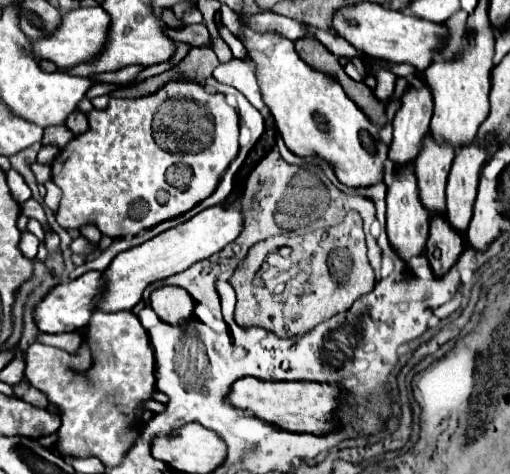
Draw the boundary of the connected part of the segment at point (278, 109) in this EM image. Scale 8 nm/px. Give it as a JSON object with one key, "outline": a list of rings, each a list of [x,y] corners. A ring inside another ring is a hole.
{"outline":[[[244,27],[246,49],[256,65],[256,77],[260,83],[262,99],[268,105],[276,129],[280,131],[286,147],[298,157],[318,157],[326,161],[338,181],[346,187],[370,187],[384,179],[388,145],[380,141],[378,127],[358,109],[358,105],[346,97],[340,83],[330,81],[324,73],[308,69],[296,55],[294,43],[276,33],[254,33]],[[360,131],[368,131],[376,139],[376,153],[368,153],[360,143]]]}

